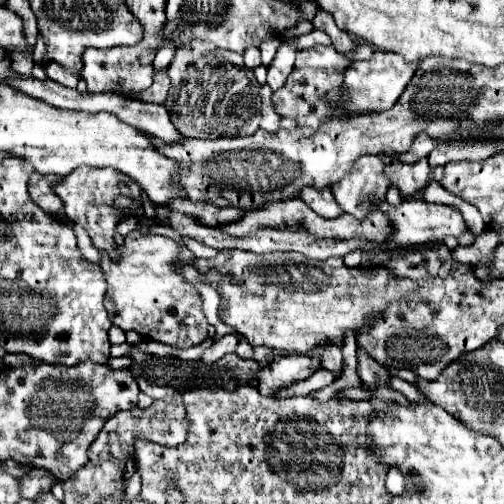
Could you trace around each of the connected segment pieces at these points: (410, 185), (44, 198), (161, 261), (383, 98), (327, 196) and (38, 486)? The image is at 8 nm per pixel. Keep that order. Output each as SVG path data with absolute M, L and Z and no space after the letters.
M384 156L386 162L386 174L392 178L392 184L396 184L404 198L416 196L420 190L426 188L426 182L430 178L430 166L428 158L422 158L414 164L402 164L396 162L392 156Z
M38 176L34 182L30 182L28 186L28 192L32 196L32 200L44 210L44 212L50 212L50 214L56 214L60 208L62 208L62 200L54 194L54 190L50 188L50 184L54 182L56 178L52 176Z
M134 230L126 236L124 244L118 248L118 260L112 260L108 254L100 256L100 268L106 278L106 296L104 306L108 310L108 316L114 326L122 328L124 332L134 330L142 338L156 340L162 344L168 344L172 348L190 348L198 346L208 338L208 322L202 314L202 296L196 292L194 286L186 282L186 278L178 272L174 272L174 262L178 260L180 244L176 244L170 238L158 236L158 234L142 234L140 230Z
M374 52L374 56L370 60L352 62L348 66L348 70L344 72L344 82L342 82L344 86L342 86L340 106L344 110L350 110L350 112L388 110L400 98L406 84L412 80L416 68L418 68L418 62L414 62L414 64L404 62L400 56L394 56L390 52Z
M331 186L323 190L302 188L302 190L300 190L300 198L302 198L314 212L318 212L320 216L326 214L328 218L336 218L336 216L342 214L342 208L338 206Z
M30 470L26 476L18 478L18 492L22 498L34 500L38 494L48 492L52 488L52 478L44 470Z

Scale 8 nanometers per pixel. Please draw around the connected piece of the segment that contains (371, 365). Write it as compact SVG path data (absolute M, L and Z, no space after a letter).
M358 346L358 374L368 386L386 386L390 374Z

